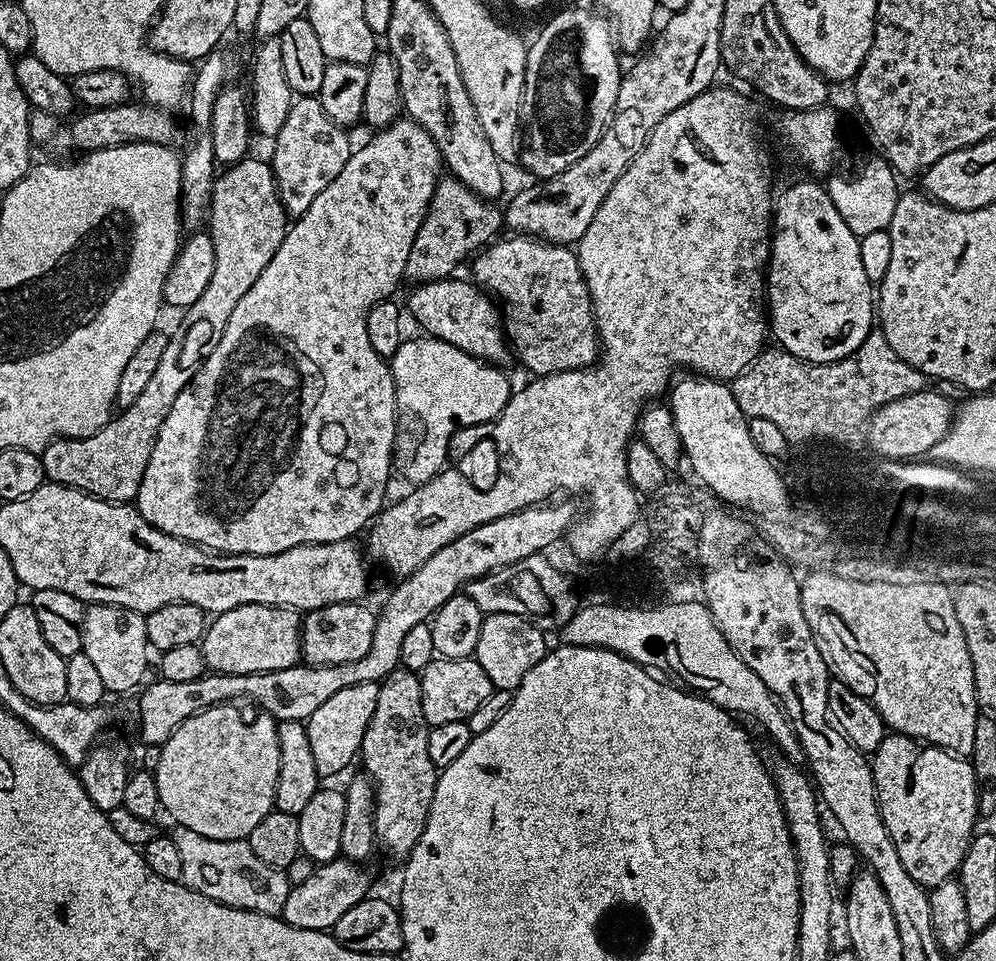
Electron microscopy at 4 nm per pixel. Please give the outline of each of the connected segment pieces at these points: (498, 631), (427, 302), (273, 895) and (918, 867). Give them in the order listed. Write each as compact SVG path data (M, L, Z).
M490 612L482 622L474 659L480 663L482 670L486 670L486 678L490 678L493 689L514 690L549 651L550 644L544 641L544 636L545 629L530 623L524 616Z
M457 278L430 280L420 282L408 296L408 308L418 323L424 324L423 331L429 336L436 337L442 342L450 342L450 346L458 346L458 350L466 350L466 354L477 356L479 360L486 360L490 364L503 365L503 360L510 356L510 345L506 339L502 312L497 301L489 293L481 290L475 283L467 284Z
M177 827L174 839L182 857L182 881L198 894L214 898L226 906L250 910L267 916L280 916L286 906L289 882L281 869L271 868L254 854L247 840L202 838L194 830Z
M899 734L885 735L870 763L876 783L876 802L880 805L886 830L890 838L894 838L894 850L898 850L898 858L902 858L902 866L906 866L906 874L910 874L910 878L914 878L914 882L921 884L925 890L953 879L959 873L960 863L964 861L977 831L977 785L971 763L945 748Z

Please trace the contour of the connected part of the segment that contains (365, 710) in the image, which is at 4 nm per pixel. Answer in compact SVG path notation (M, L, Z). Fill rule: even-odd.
M362 682L358 686L346 686L346 690L338 690L334 698L322 702L318 710L306 722L310 734L310 750L314 753L314 766L318 766L321 778L336 776L344 772L360 754L362 738L366 734L366 726L370 726L370 718L374 714L374 705L378 702L377 682Z

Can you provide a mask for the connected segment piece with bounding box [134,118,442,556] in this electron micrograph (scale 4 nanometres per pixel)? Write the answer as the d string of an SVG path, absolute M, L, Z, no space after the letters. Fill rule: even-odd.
M398 118L387 128L372 134L361 148L359 145L346 166L342 166L338 178L334 178L334 182L330 182L330 186L326 186L326 190L322 190L322 194L310 202L310 210L295 217L294 223L284 233L282 246L278 246L266 270L258 274L258 282L254 282L254 286L242 294L238 306L234 306L234 314L230 314L230 322L226 322L226 330L218 346L214 346L210 358L206 358L198 374L194 374L182 394L178 394L170 414L166 414L166 422L162 422L162 430L154 442L150 462L146 462L146 474L142 476L134 501L134 507L140 511L142 518L146 518L146 522L150 522L150 526L214 552L255 556L278 554L303 544L352 540L369 527L386 504L384 491L388 488L388 475L394 472L398 417L392 370L389 361L379 356L374 346L370 346L366 318L373 306L393 295L392 291L400 284L400 276L402 280L407 273L410 246L414 246L414 238L428 213L432 195L436 193L436 183L441 178L442 159L434 138L417 120Z

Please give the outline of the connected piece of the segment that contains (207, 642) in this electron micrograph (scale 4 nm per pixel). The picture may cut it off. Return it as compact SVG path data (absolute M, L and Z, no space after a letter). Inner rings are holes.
M238 606L219 613L209 623L202 641L204 662L211 671L222 674L258 674L286 670L301 663L300 634L302 616L295 608Z

